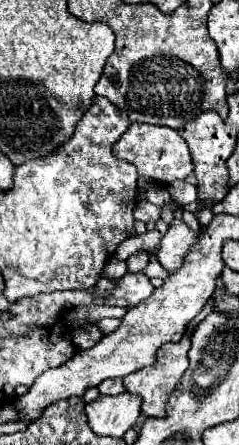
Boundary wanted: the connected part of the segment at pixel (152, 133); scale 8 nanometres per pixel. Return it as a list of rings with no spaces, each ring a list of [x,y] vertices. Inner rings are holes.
[[[132,122],[130,128],[124,132],[124,136],[118,140],[114,152],[116,152],[116,156],[120,156],[120,158],[128,160],[130,164],[134,164],[138,168],[140,176],[154,178],[162,184],[170,184],[174,180],[184,180],[194,168],[190,150],[186,146],[186,140],[174,128]]]

